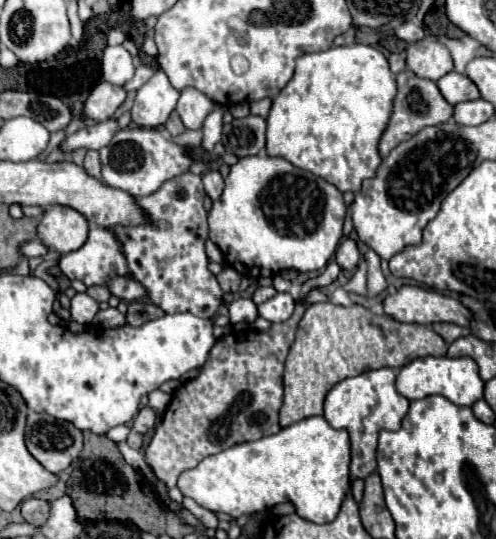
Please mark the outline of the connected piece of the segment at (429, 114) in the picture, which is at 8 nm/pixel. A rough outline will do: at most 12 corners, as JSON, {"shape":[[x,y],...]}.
{"shape":[[397,74],[397,96],[379,140],[385,158],[425,126],[453,118],[433,80]]}

